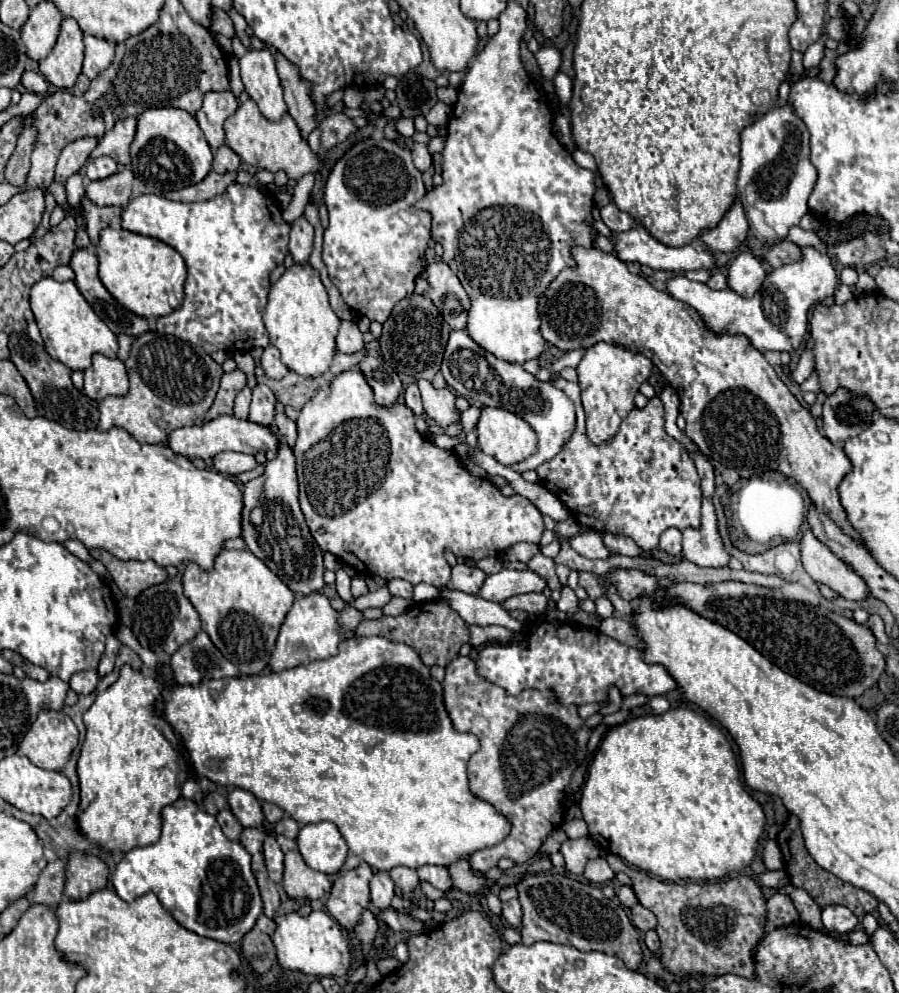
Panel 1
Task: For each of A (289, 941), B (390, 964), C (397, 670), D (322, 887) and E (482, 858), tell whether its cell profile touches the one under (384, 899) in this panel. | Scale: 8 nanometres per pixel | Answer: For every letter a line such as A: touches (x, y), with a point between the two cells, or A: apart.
A: apart
B: apart
C: touches (381, 870)
D: apart
E: apart

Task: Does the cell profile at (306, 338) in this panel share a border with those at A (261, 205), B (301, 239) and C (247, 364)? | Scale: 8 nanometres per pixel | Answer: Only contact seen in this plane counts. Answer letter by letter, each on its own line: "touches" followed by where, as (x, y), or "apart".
A: touches (262, 318)
B: touches (301, 263)
C: apart

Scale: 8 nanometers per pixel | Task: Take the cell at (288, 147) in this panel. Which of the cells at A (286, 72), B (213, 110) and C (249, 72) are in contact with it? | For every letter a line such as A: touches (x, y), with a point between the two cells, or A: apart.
A: touches (297, 126)
B: touches (224, 122)
C: touches (262, 114)

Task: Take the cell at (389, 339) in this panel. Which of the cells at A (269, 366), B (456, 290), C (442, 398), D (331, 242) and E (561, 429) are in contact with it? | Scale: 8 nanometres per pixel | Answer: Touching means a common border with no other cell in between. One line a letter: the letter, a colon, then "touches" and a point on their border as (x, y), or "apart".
A: apart
B: touches (439, 311)
C: touches (425, 378)
D: touches (395, 305)
E: touches (444, 350)

